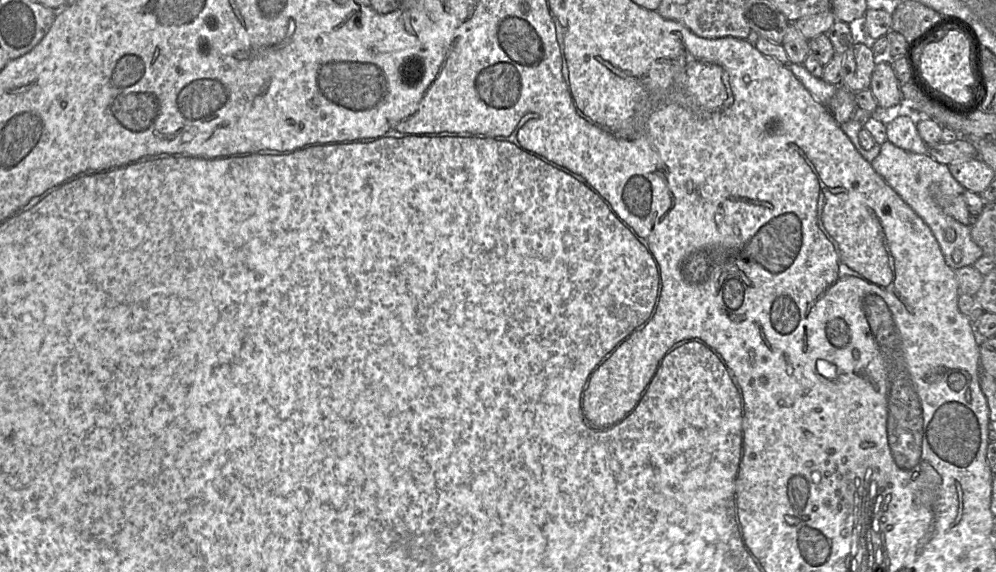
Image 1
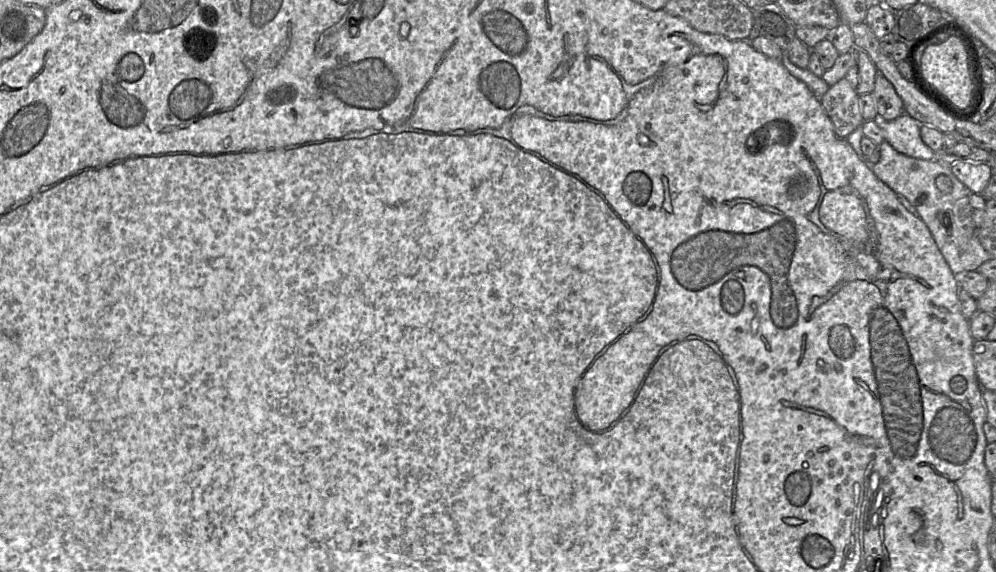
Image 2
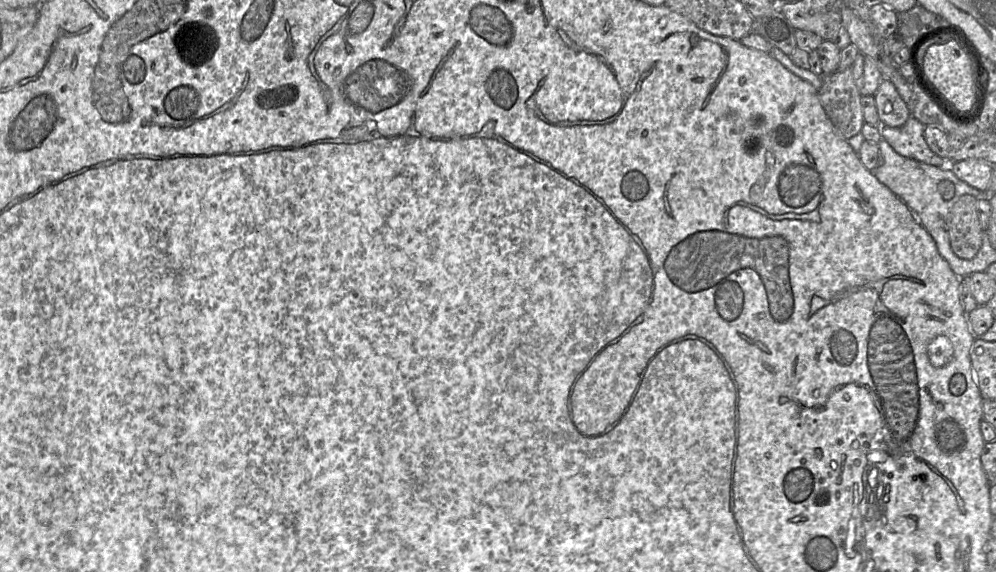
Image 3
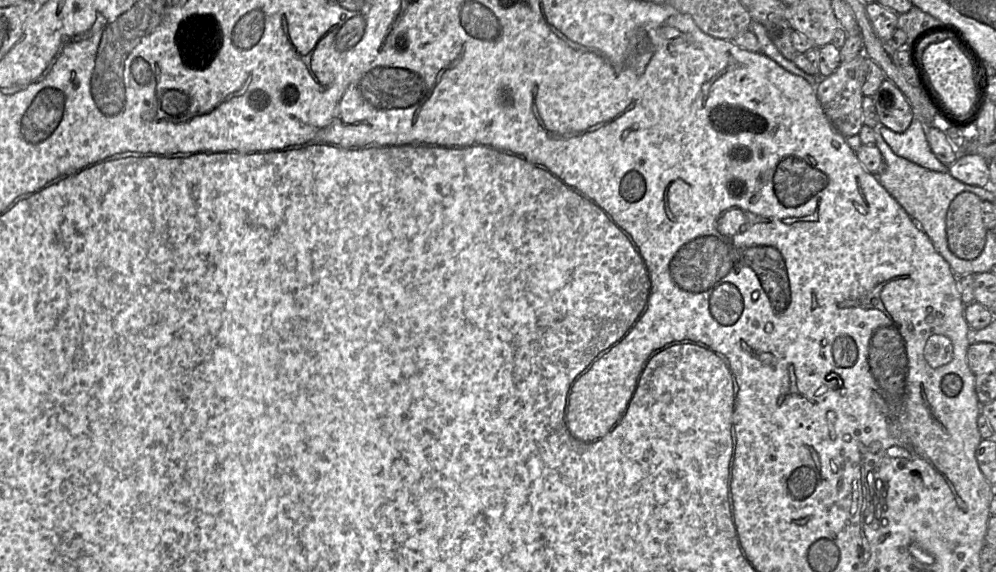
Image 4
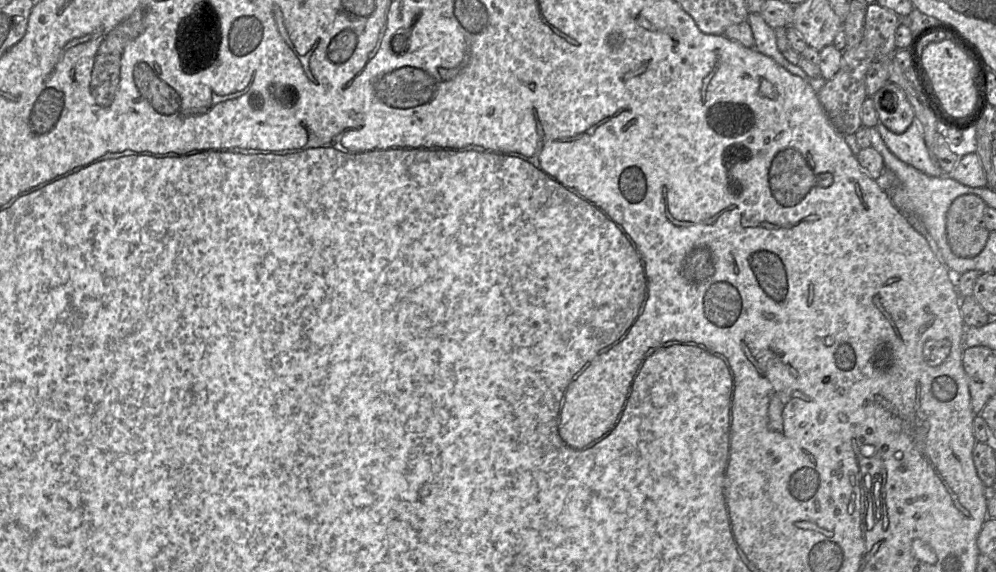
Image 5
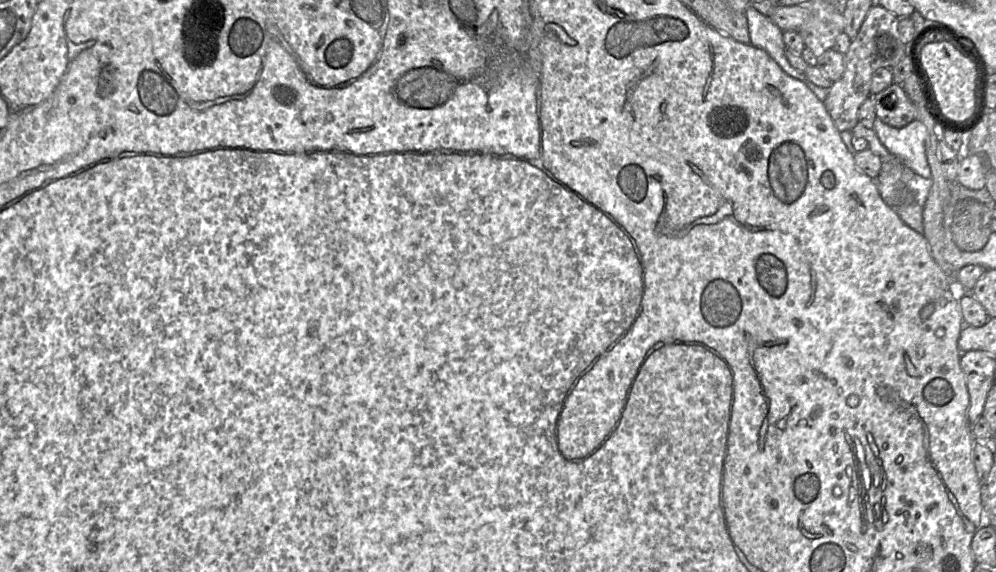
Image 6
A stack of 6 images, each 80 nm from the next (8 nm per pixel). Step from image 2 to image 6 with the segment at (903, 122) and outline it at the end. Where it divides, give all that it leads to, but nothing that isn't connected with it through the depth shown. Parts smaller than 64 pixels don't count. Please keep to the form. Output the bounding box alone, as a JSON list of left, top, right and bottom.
[874,117,931,181]

